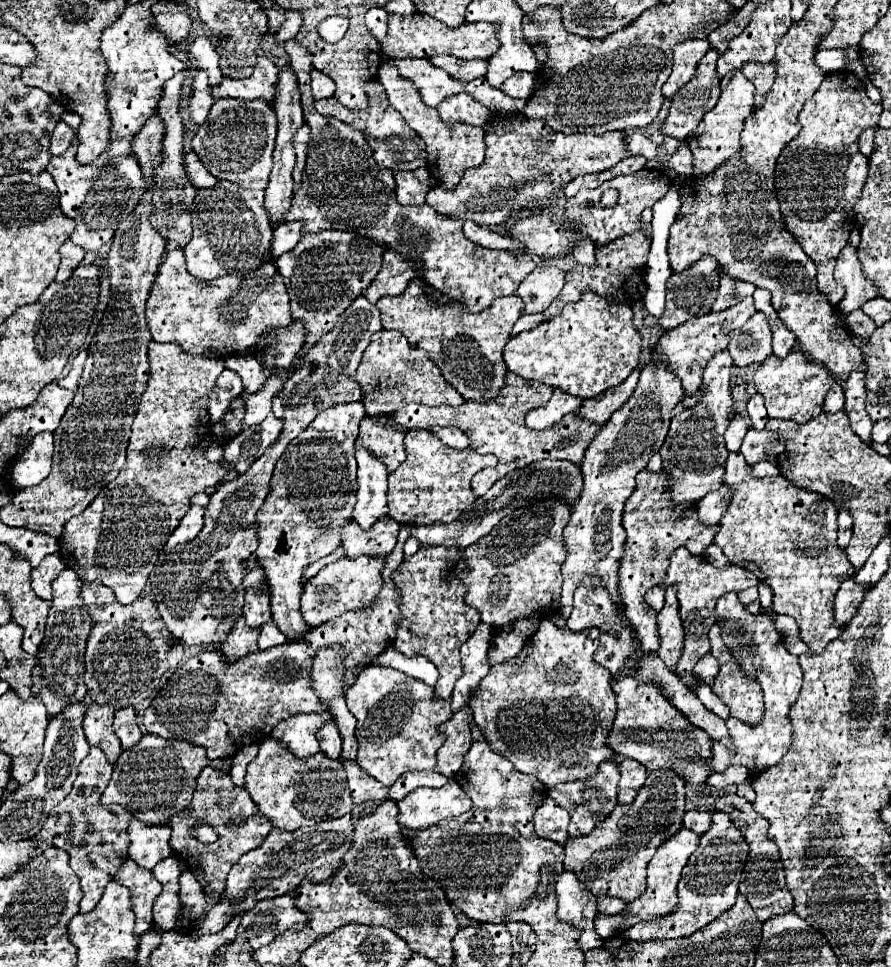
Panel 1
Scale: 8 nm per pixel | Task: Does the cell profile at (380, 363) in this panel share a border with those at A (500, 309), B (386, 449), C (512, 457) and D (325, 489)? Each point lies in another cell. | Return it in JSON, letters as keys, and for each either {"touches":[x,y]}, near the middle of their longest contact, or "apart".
{"A":{"touches":[429,358]},"B":{"touches":[377,414]},"C":{"touches":[426,405]},"D":{"touches":[363,407]}}

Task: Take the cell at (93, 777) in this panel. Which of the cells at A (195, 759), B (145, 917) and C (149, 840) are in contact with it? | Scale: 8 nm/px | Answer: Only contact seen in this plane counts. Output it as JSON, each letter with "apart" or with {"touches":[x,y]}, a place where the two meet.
{"A":{"touches":[114,802]},"B":{"touches":[119,867]},"C":{"touches":[128,836]}}

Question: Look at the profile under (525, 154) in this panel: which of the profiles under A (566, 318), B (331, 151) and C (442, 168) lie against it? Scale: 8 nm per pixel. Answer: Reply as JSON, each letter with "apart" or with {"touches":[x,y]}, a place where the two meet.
{"A":"apart","B":{"touches":[442,213]},"C":{"touches":[471,167]}}

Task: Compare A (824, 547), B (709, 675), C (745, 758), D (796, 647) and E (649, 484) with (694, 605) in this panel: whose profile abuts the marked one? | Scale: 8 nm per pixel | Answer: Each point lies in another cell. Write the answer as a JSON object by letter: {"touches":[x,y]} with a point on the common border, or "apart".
{"A":{"touches":[747,569]},"B":{"touches":[696,663]},"C":{"touches":[716,602]},"D":"apart","E":{"touches":[673,551]}}

